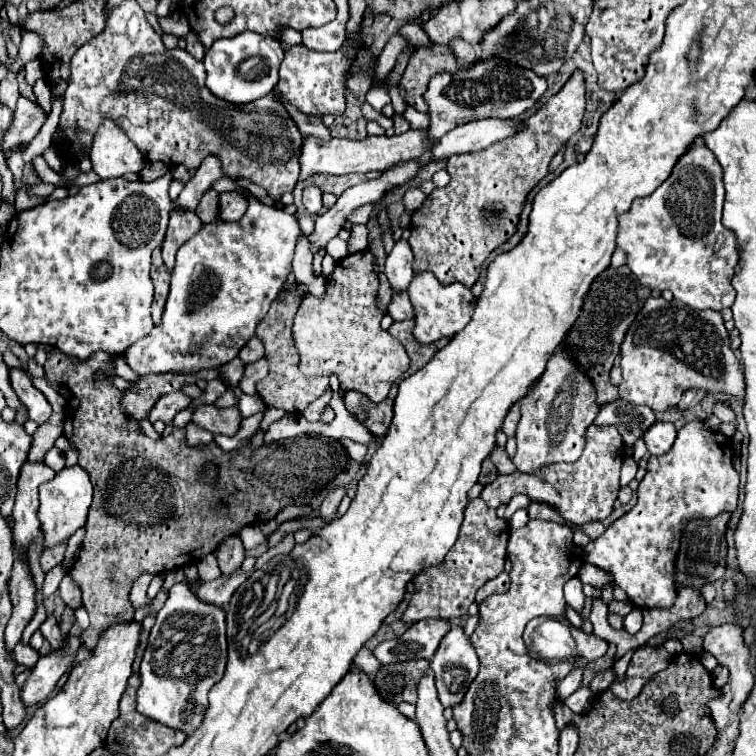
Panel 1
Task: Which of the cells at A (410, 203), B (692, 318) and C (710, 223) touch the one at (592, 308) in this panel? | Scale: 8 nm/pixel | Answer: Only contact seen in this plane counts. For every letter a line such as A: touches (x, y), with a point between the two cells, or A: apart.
A: apart
B: touches (631, 324)
C: touches (637, 278)

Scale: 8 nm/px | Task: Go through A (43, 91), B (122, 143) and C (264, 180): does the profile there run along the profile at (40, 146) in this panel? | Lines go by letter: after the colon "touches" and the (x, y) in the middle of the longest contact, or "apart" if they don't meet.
A: touches (51, 105)
B: apart
C: touches (60, 114)

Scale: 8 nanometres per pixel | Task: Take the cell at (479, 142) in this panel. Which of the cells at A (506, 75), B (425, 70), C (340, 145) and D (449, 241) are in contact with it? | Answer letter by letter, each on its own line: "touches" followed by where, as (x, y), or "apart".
A: touches (469, 122)
B: apart
C: touches (429, 151)
D: touches (487, 146)

